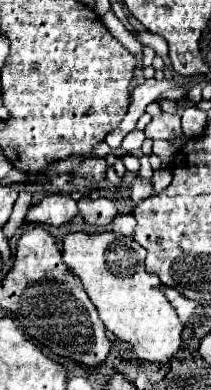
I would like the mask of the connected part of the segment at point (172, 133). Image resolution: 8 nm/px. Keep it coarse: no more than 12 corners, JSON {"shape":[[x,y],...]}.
{"shape":[[171,113],[153,117],[145,129],[149,139],[189,141],[181,131],[181,117]]}

